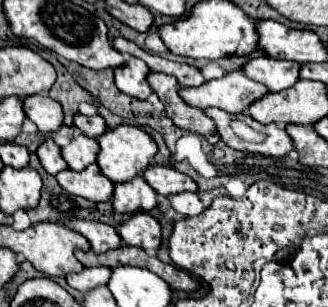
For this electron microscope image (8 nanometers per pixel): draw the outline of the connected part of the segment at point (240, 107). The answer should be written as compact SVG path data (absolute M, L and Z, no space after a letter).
M242 71L228 73L222 79L206 81L200 87L180 89L180 97L188 105L198 107L198 109L218 107L232 115L244 113L250 107L250 103L258 101L266 93L268 89L262 83L248 79Z

